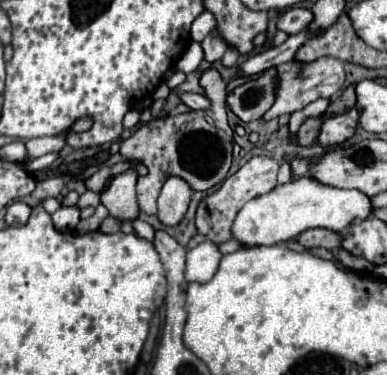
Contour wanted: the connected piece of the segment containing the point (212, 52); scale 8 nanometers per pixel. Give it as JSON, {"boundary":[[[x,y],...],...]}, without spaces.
{"boundary":[[[213,30],[213,32],[201,42],[201,46],[203,46],[203,52],[205,52],[205,60],[207,60],[209,64],[221,60],[221,56],[225,54],[225,50],[229,48],[229,46],[225,44],[225,40],[219,36],[217,30]]]}

